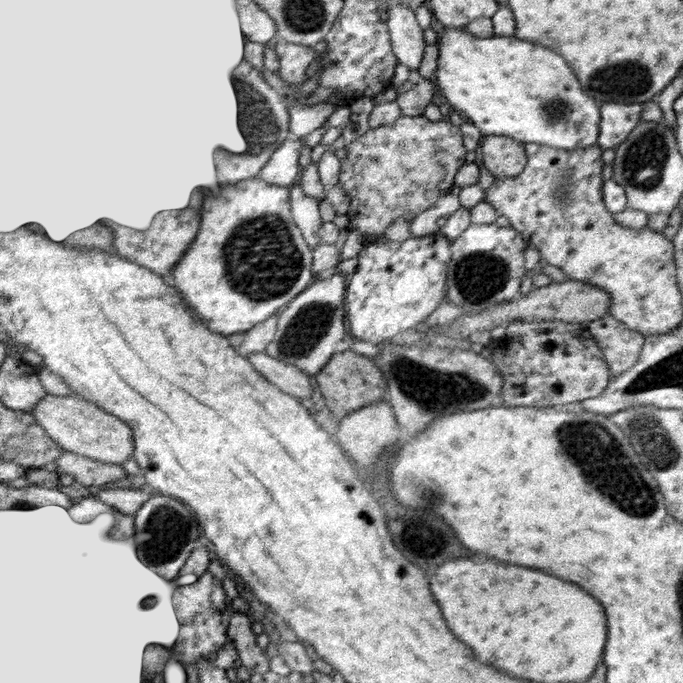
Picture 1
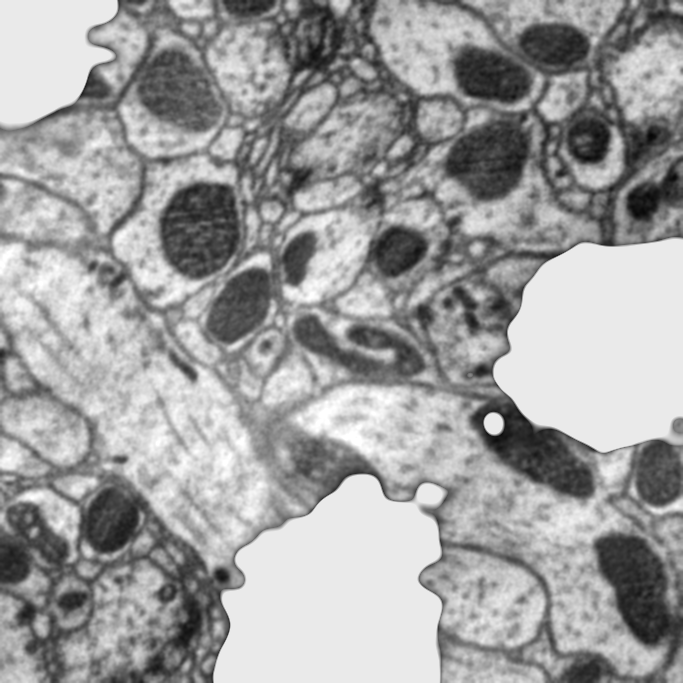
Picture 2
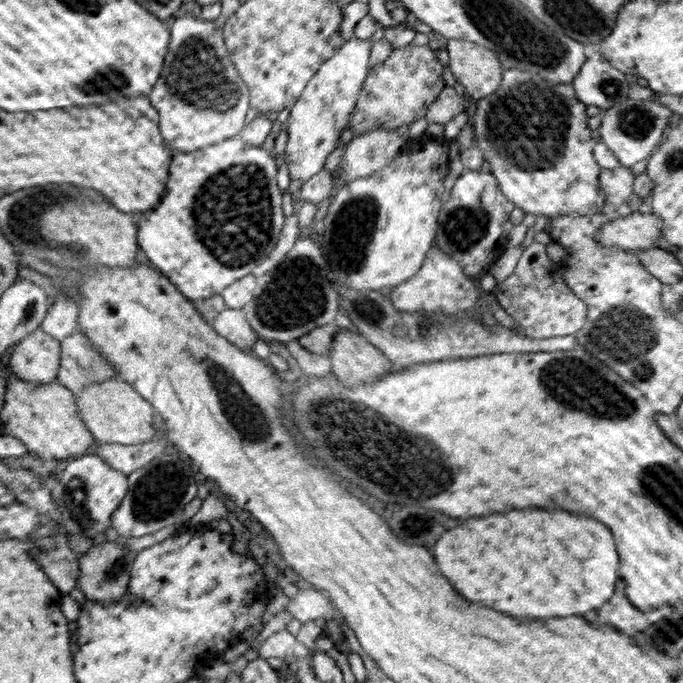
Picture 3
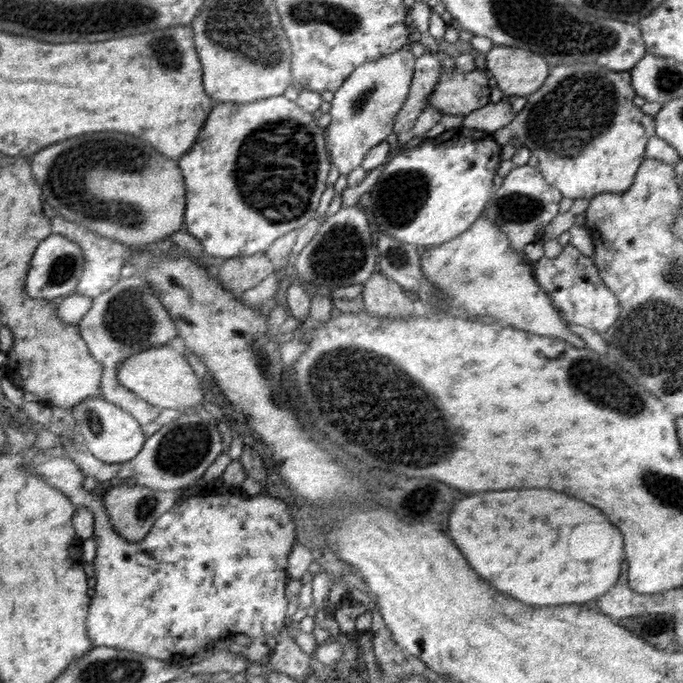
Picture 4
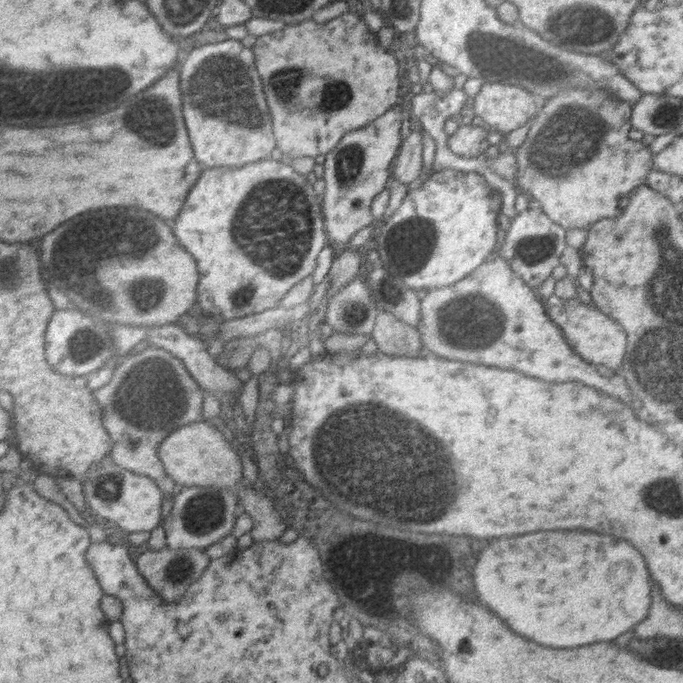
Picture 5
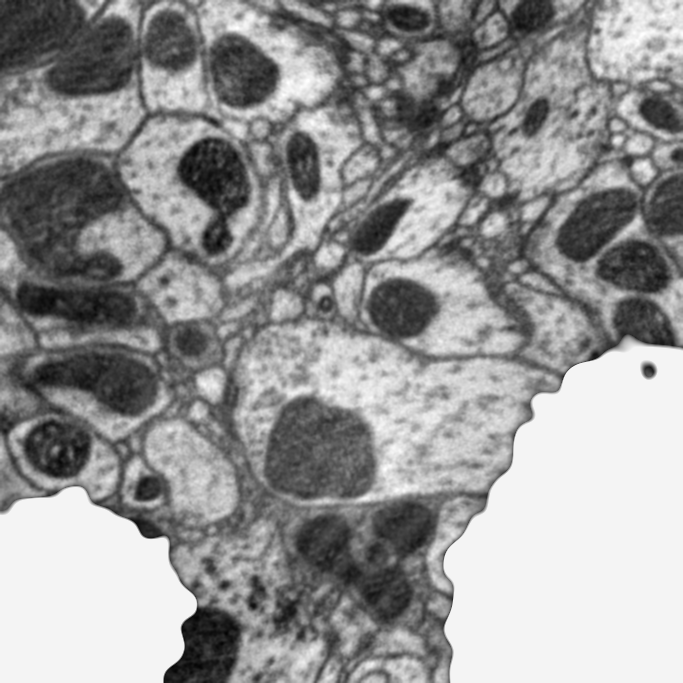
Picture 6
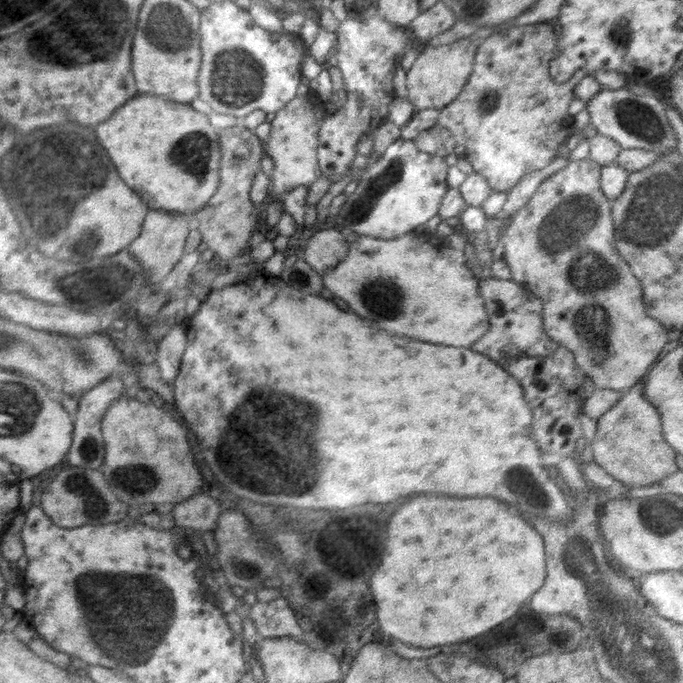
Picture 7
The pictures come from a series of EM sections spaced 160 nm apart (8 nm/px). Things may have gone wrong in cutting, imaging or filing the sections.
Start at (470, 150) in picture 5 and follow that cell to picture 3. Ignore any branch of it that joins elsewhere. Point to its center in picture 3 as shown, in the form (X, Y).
(406, 85)

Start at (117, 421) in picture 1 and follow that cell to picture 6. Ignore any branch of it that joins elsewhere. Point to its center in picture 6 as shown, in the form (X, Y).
(203, 488)

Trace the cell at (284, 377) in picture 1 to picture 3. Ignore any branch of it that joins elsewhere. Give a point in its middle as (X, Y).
(233, 324)

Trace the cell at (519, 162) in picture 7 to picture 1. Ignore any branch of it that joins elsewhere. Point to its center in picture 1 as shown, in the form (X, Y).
(557, 205)

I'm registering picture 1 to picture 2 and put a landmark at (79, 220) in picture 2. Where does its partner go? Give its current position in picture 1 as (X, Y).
(128, 250)

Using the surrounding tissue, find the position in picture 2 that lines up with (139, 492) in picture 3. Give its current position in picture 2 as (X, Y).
(92, 516)

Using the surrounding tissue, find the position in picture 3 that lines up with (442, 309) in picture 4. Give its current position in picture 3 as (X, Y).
(415, 350)

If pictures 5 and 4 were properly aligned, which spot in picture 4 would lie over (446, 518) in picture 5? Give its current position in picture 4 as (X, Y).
(421, 469)

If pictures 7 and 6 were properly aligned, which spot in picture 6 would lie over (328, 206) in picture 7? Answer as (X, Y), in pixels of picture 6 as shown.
(354, 230)

